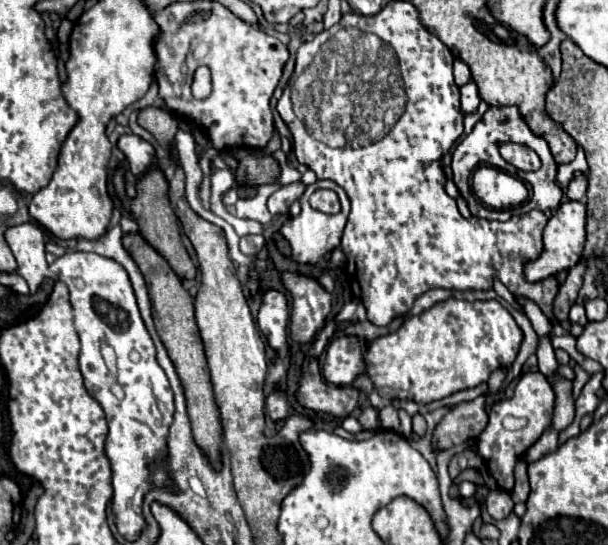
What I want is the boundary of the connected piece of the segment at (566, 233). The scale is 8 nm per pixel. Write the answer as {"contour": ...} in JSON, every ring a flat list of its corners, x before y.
{"contour":[[563,202,555,212,553,216,549,218,547,226,545,226,545,232,543,232,543,254,529,262,527,268,525,268,525,278,529,282,537,282,537,280,543,280,547,276,553,276,553,274,559,274,561,270,569,270,571,266,575,266,583,254,583,246,585,246,585,204,583,202]]}

